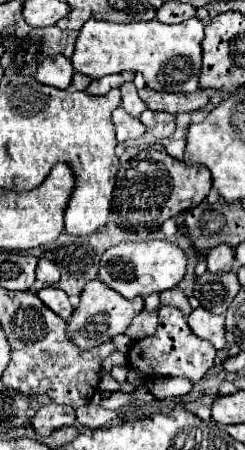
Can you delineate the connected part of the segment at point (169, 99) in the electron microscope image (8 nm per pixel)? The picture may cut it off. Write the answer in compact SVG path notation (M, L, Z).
M145 87L139 91L139 97L151 111L165 111L173 115L197 111L205 107L209 101L207 91L201 91L201 89L197 89L195 93L159 93Z

